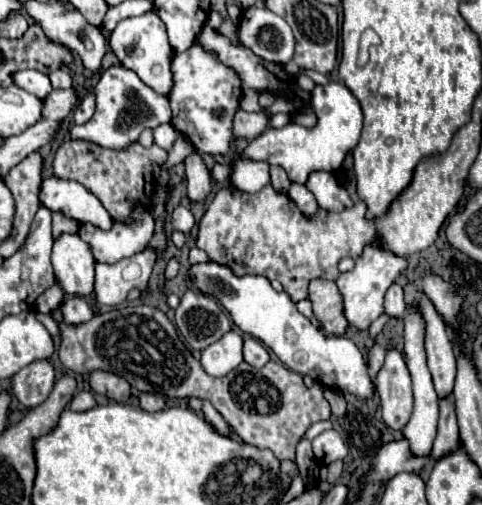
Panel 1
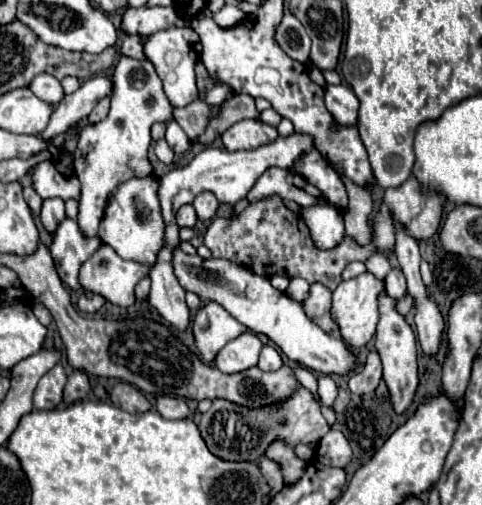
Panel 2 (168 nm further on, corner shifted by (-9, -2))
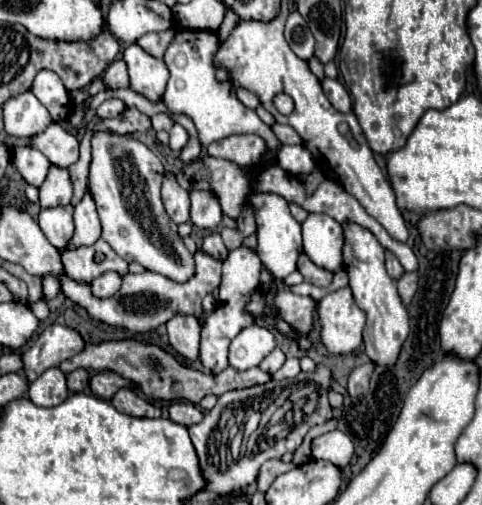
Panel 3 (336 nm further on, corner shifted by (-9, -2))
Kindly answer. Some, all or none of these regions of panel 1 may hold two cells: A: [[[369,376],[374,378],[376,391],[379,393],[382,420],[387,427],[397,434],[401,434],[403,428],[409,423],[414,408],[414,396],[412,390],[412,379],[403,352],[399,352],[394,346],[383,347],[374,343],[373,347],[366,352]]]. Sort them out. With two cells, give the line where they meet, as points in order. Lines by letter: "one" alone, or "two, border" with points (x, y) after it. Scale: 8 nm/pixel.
A: two, border (388, 348), (383, 364), (375, 377)

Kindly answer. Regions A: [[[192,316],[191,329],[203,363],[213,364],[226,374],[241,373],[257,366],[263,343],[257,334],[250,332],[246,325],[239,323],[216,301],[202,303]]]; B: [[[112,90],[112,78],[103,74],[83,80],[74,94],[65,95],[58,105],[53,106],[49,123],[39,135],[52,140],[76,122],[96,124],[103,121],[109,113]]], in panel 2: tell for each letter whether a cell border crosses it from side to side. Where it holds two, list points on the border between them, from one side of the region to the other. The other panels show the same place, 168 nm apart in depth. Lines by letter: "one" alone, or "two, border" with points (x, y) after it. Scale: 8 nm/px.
A: two, border (249, 330), (232, 338), (215, 355), (213, 363)
B: two, border (110, 96), (104, 96), (91, 109), (85, 118), (86, 120)

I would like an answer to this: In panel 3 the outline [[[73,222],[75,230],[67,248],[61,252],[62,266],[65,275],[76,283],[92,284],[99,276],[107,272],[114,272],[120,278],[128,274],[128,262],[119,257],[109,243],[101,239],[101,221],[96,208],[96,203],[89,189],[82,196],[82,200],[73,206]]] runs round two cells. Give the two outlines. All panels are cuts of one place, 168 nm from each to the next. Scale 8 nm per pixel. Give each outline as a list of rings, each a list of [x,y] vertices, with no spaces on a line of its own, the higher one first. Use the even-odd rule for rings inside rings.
[[[89,189],[82,196],[82,200],[73,206],[73,222],[75,230],[67,246],[69,251],[94,245],[101,239],[101,221]]]
[[[104,239],[94,245],[79,247],[75,251],[67,248],[61,252],[65,275],[76,283],[92,284],[99,276],[114,272],[120,278],[128,274],[128,262],[119,257]]]

